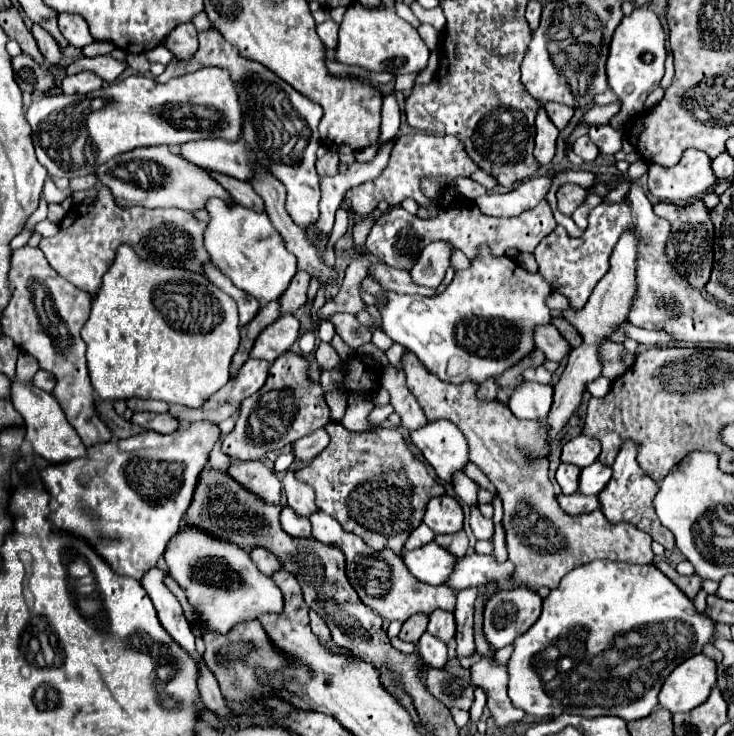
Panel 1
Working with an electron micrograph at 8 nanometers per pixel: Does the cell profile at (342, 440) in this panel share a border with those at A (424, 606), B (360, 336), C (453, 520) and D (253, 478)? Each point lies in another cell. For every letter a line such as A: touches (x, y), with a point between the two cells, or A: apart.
A: touches (358, 535)
B: apart
C: touches (426, 504)
D: apart

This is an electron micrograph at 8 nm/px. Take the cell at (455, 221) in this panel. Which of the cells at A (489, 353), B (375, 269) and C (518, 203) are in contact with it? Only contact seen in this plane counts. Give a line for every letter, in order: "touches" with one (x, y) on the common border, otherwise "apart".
A: touches (488, 251)
B: touches (392, 266)
C: touches (504, 216)

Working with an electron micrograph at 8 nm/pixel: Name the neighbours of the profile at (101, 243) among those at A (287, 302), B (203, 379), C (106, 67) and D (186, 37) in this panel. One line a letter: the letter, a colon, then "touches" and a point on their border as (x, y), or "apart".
A: apart
B: touches (145, 260)
C: apart
D: apart

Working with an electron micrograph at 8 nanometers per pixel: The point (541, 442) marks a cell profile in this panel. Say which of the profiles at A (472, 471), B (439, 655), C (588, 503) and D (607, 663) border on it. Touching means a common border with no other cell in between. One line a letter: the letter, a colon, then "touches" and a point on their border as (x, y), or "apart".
A: touches (486, 476)
B: apart
C: touches (571, 513)
D: touches (602, 559)

